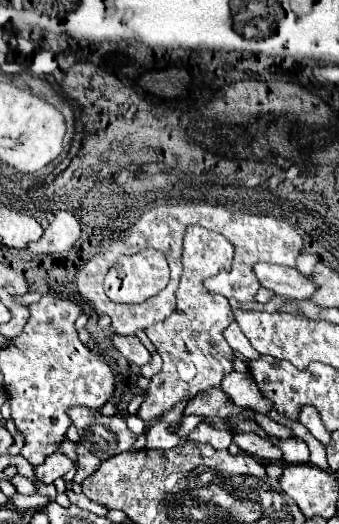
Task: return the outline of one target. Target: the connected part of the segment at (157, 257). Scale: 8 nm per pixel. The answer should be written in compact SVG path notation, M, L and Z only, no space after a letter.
M146 248L118 260L104 280L106 296L118 302L148 300L168 284L168 262L160 250Z

